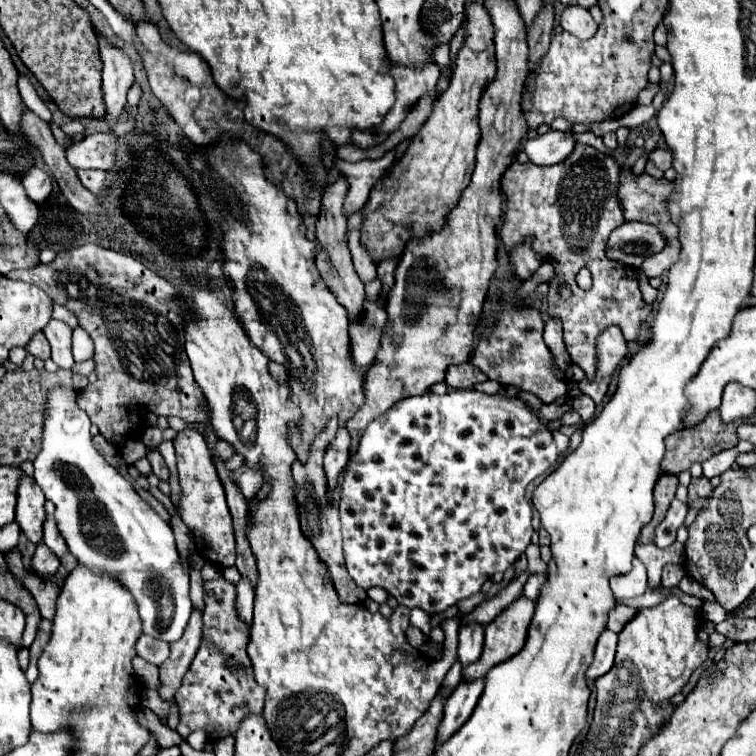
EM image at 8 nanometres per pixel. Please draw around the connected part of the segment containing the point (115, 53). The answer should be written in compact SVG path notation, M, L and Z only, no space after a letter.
M98 37L100 55L104 63L102 71L102 93L106 103L106 121L118 121L126 107L126 93L134 83L132 63L126 53L110 47L104 37Z

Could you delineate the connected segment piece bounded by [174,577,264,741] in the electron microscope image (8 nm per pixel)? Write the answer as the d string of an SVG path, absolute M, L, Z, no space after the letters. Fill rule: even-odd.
M224 577L204 583L204 627L200 649L186 671L174 699L180 705L178 733L188 737L196 729L204 729L210 741L234 735L238 723L246 713L262 713L264 687L252 675L252 661L248 659L246 645L250 627L236 611L236 585Z

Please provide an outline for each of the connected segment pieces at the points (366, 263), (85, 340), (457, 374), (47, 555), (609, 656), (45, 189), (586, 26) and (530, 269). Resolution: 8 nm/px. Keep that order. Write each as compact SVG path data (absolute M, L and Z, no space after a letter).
M354 229L354 231L348 235L348 247L350 247L352 261L354 261L354 269L356 269L358 277L360 277L362 281L376 279L376 263L374 263L372 257L368 255L366 247L360 243L360 231L358 231L358 229Z
M74 329L74 337L72 337L72 355L76 363L82 363L86 359L92 359L94 355L94 345L90 335L84 329Z
M470 363L452 365L446 371L446 383L452 389L472 389L476 383L488 381L488 375L484 375L480 369L472 367Z
M40 543L36 547L32 563L34 563L36 575L42 577L42 579L54 577L56 571L58 571L58 567L60 567L60 559L56 559L56 555L52 555L52 551L48 551L48 547L44 547L44 543Z
M608 629L598 637L598 643L594 649L594 659L586 671L588 681L594 681L594 679L606 675L612 669L614 653L616 653L616 641L618 641L618 635L608 631Z
M30 167L24 173L22 185L26 189L28 199L32 199L34 203L44 203L48 199L48 195L52 193L52 177L38 167Z
M568 5L560 17L560 25L578 39L590 39L598 29L598 23L592 19L590 11L580 5Z
M522 243L520 247L514 247L508 253L508 257L510 257L510 263L514 265L516 275L522 279L530 279L530 275L542 265L542 259L526 243Z

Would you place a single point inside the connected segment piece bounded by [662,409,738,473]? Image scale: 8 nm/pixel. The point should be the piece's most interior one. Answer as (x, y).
(698, 443)

